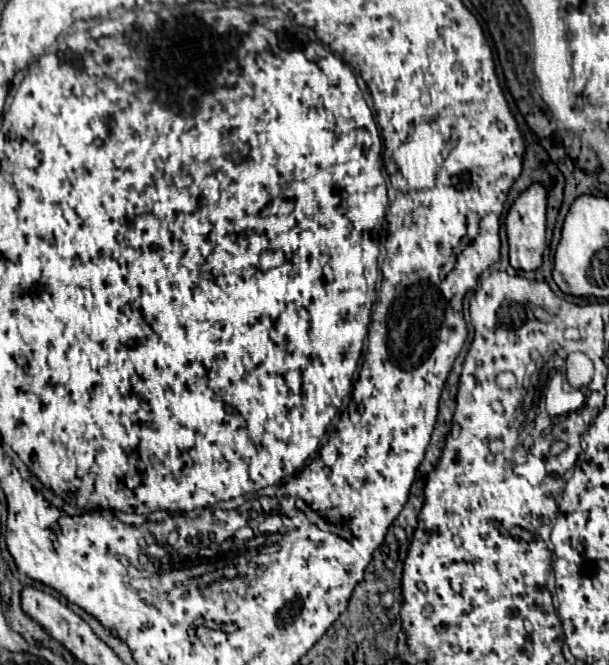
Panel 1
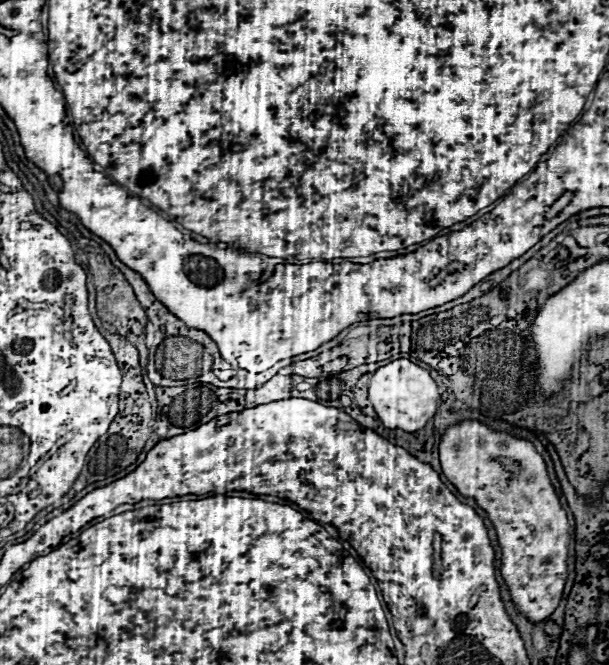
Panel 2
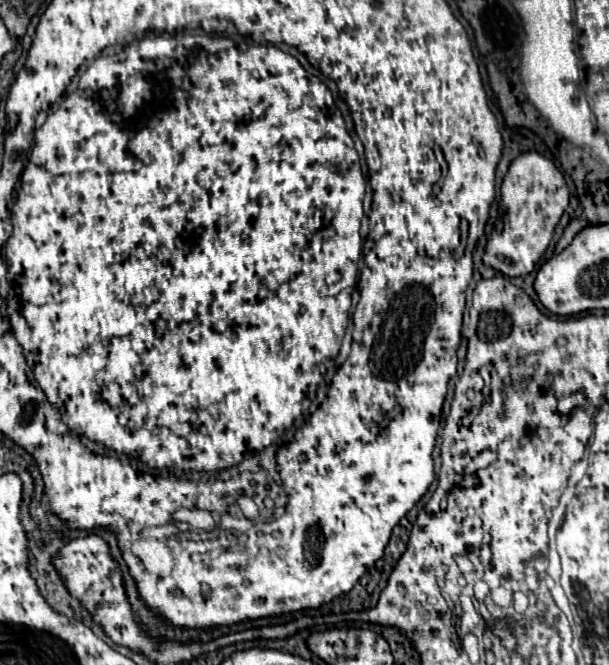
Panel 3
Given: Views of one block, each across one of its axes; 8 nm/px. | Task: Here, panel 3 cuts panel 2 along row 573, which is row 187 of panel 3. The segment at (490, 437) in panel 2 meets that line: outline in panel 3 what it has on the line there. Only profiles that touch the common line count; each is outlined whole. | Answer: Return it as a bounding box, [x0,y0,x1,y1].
[482,151,568,278]

